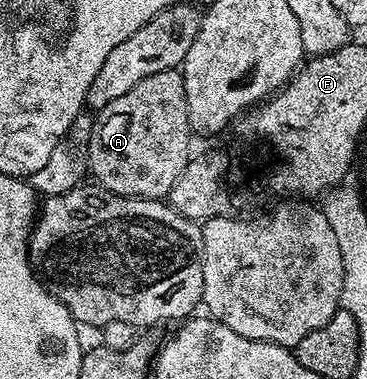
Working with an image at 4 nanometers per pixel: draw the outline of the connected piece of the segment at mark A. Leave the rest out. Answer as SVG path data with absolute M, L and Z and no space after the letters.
M179 70L142 77L134 89L95 112L88 148L88 167L105 191L128 199L163 200L186 169L194 132L186 113L186 85Z

